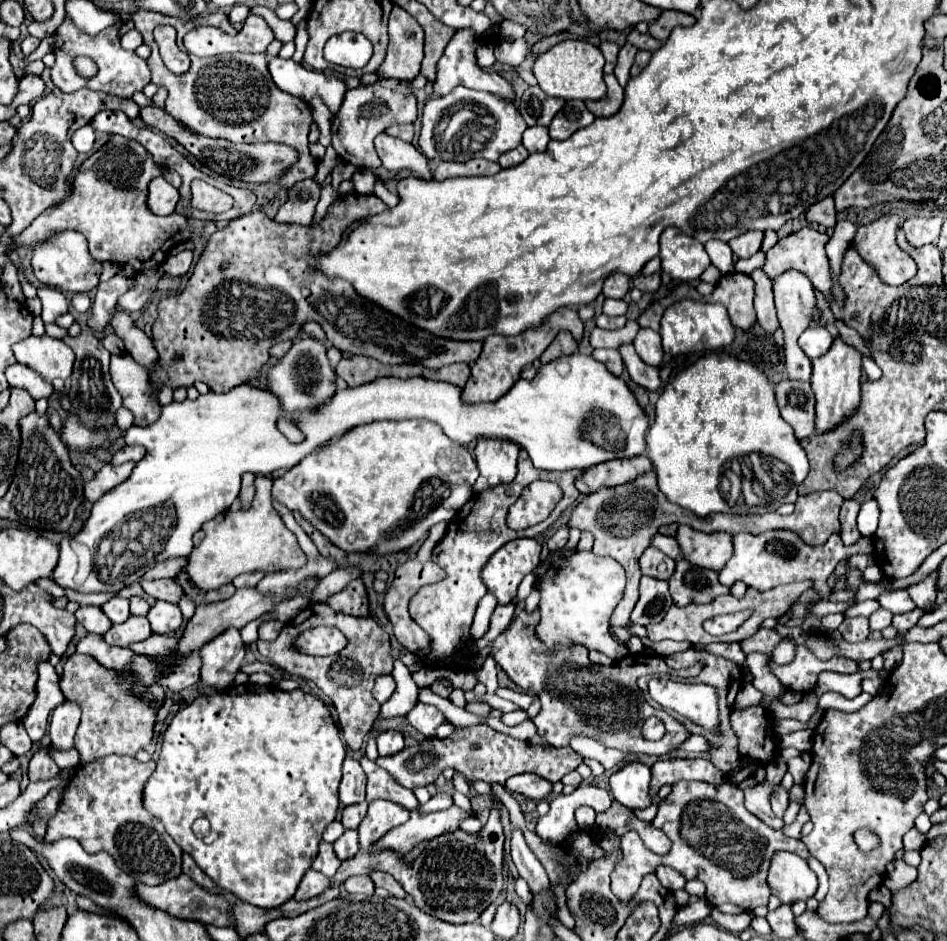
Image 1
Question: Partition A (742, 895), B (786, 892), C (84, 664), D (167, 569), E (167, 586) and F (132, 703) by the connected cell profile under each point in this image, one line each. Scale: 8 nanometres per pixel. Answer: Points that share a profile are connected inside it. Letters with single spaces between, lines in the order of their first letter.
A
B
C F
D
E

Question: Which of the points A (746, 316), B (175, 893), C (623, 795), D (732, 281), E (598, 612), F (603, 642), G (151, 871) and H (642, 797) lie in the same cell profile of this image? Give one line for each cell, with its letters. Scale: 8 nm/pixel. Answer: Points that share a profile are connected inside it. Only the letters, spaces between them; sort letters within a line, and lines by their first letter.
A D
B
C H
E F
G

